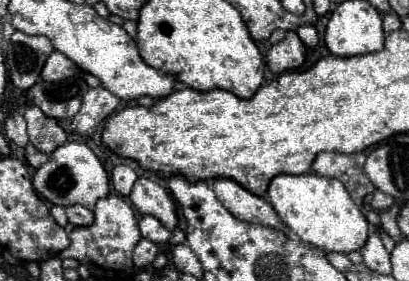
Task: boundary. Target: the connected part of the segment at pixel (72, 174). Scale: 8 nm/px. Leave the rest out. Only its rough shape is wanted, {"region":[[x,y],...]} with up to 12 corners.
{"region":[[60,145],[32,183],[62,207],[92,209],[110,193],[88,145]]}

